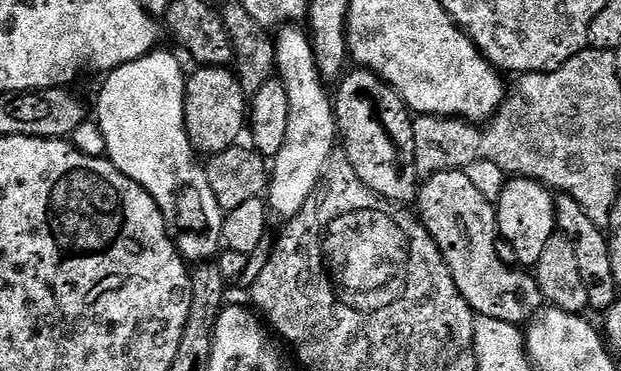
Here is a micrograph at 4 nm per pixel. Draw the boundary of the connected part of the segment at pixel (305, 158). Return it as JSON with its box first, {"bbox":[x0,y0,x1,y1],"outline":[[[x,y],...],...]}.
{"bbox":[268,26,340,218],"outline":[[[283,26],[277,29],[274,40],[276,76],[288,94],[288,130],[280,154],[272,160],[272,171],[268,176],[268,208],[275,217],[284,218],[295,216],[318,189],[318,183],[326,173],[326,163],[335,155],[340,140],[332,96],[326,93],[327,85],[316,66],[314,45],[310,43],[309,35],[300,29]]]}

